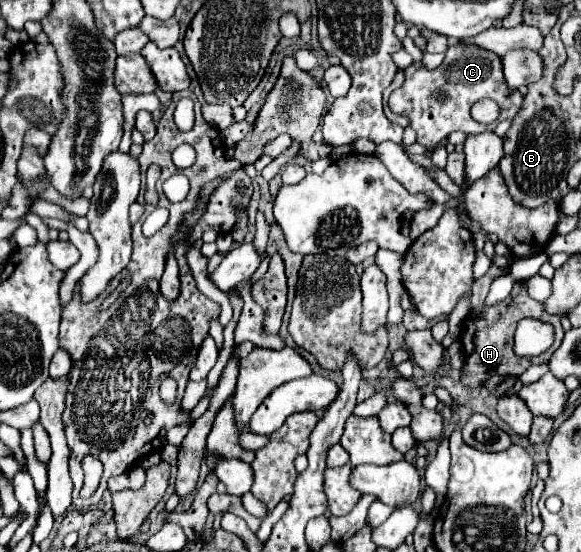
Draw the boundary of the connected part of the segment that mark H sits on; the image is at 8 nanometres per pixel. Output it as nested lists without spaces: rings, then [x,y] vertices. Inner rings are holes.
[[[491,265],[491,269],[473,283],[473,295],[471,295],[471,311],[469,315],[473,317],[471,325],[475,325],[475,335],[473,335],[473,341],[467,341],[467,331],[463,331],[461,335],[461,341],[465,345],[465,375],[461,377],[461,383],[463,385],[469,385],[471,389],[475,387],[483,387],[493,375],[513,375],[513,377],[519,377],[527,367],[531,367],[531,359],[529,357],[517,357],[515,351],[513,351],[513,335],[515,335],[515,329],[517,329],[517,321],[521,319],[537,319],[537,321],[543,321],[543,323],[551,323],[555,327],[555,341],[551,345],[551,351],[555,351],[555,347],[561,345],[561,339],[563,339],[563,329],[561,329],[561,323],[559,323],[559,315],[553,315],[549,317],[549,313],[545,313],[543,305],[529,299],[527,291],[515,283],[513,285],[513,291],[511,295],[497,303],[495,307],[489,307],[489,309],[483,309],[481,303],[487,295],[487,289],[491,285],[491,281],[495,277],[503,275],[501,269],[497,265]]]

